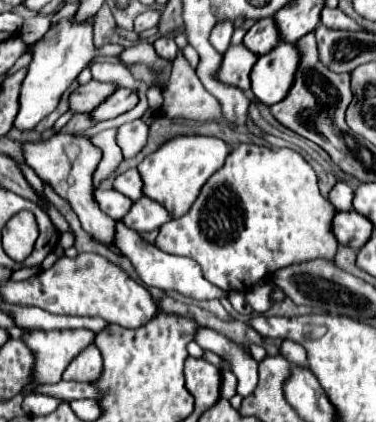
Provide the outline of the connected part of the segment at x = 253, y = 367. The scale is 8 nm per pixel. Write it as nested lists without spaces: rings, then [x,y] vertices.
[[[202,329],[196,335],[196,343],[202,349],[208,349],[220,357],[224,357],[230,363],[230,371],[238,377],[238,395],[248,397],[258,383],[258,363],[250,357],[250,353],[234,343],[232,339],[212,331],[212,329]]]

